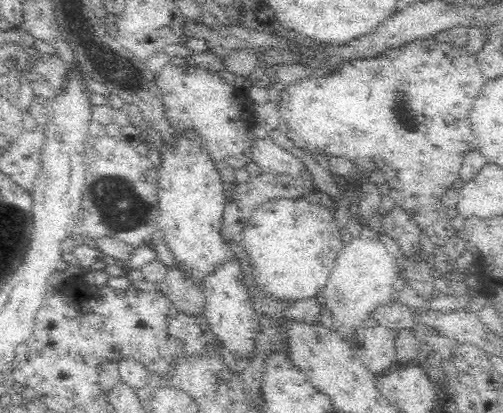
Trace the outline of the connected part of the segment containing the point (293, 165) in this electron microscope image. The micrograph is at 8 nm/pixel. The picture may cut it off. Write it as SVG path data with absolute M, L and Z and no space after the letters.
M256 139L250 145L249 154L252 155L251 160L260 167L260 169L276 169L276 171L286 171L290 175L298 175L300 163L296 157L292 157L290 153L286 153L284 149L272 145L272 141L268 139Z

